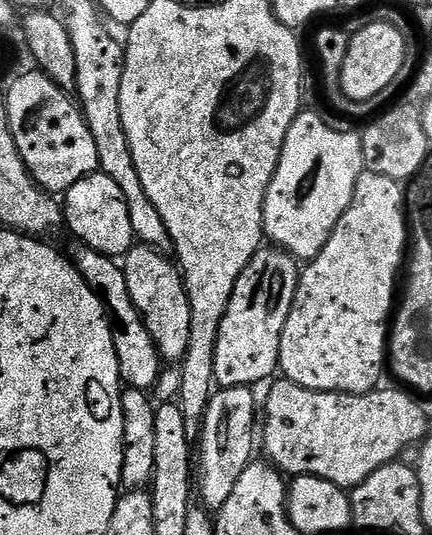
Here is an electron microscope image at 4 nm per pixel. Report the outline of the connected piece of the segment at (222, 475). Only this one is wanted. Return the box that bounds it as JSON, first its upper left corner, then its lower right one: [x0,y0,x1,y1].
[195,385,259,511]

